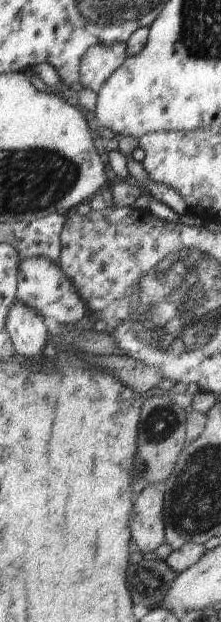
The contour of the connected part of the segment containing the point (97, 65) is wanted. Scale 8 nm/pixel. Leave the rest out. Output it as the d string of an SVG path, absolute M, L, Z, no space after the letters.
M97 43L92 46L82 58L80 69L82 86L90 88L95 93L100 92L106 86L108 78L126 62L127 51L127 43L116 43L112 46Z

